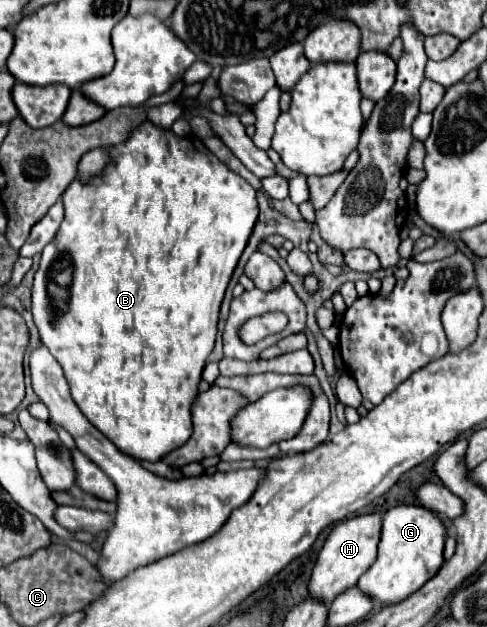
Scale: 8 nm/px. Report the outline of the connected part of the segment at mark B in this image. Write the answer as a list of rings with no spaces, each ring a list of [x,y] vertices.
[[[144,121],[130,141],[124,145],[110,147],[114,165],[108,165],[100,177],[92,177],[88,185],[72,181],[70,189],[64,193],[66,217],[54,237],[54,241],[44,249],[40,269],[34,275],[32,285],[32,315],[40,331],[42,343],[48,347],[52,357],[64,369],[64,377],[70,385],[70,395],[86,419],[104,433],[124,455],[136,461],[160,461],[170,451],[182,447],[192,435],[192,403],[198,395],[198,383],[202,379],[202,369],[208,355],[214,349],[216,323],[224,291],[232,277],[232,271],[248,243],[252,227],[258,219],[258,203],[254,187],[242,179],[238,173],[230,171],[220,159],[216,159],[196,137],[176,137],[172,131],[154,127]]]

